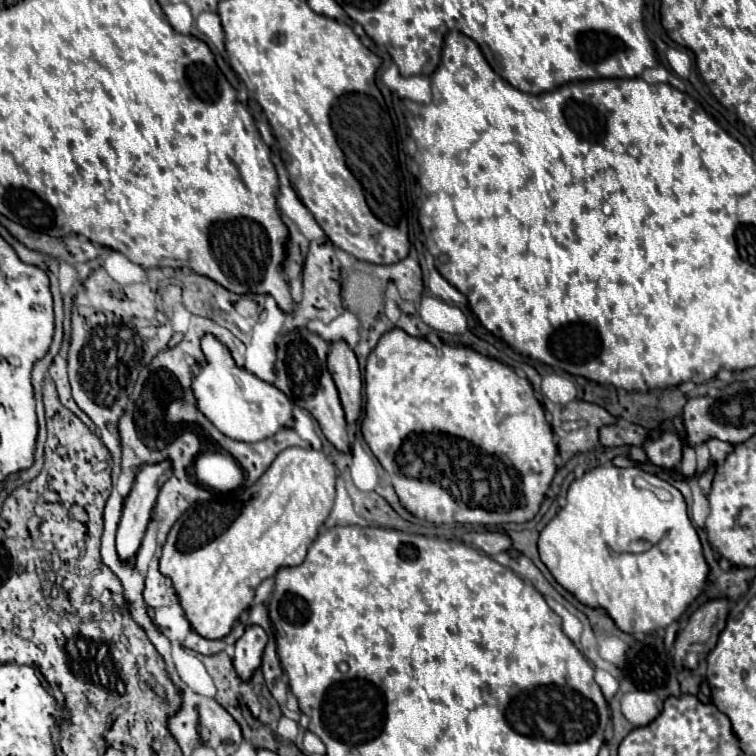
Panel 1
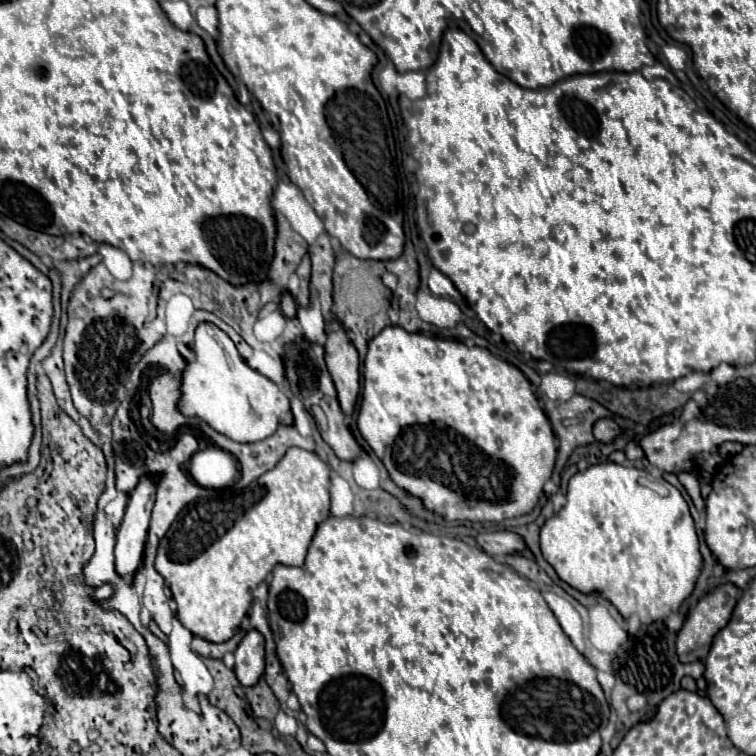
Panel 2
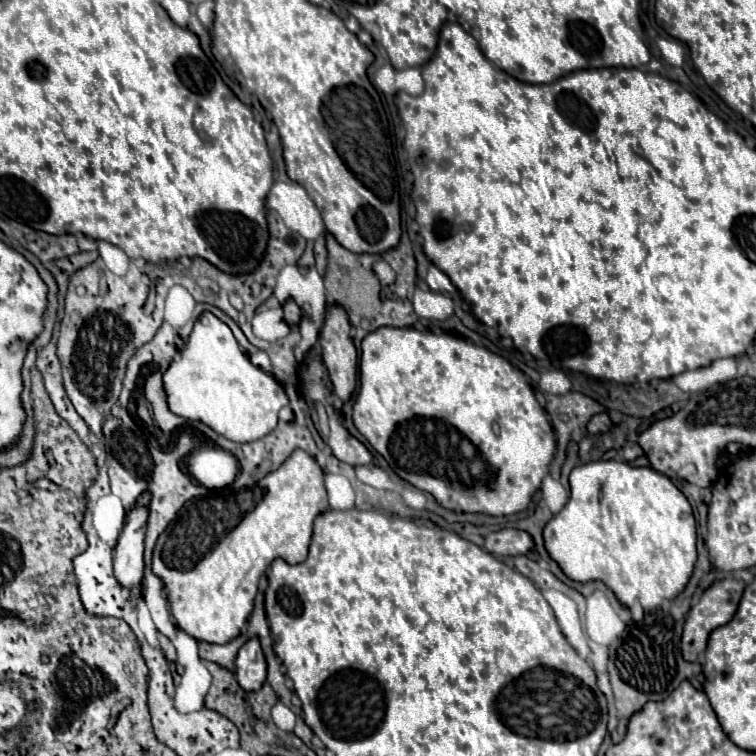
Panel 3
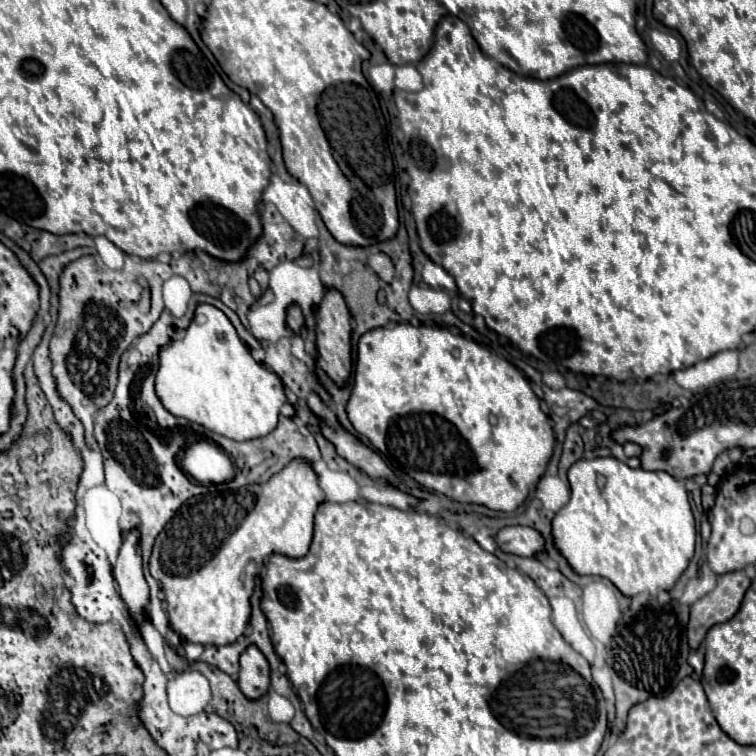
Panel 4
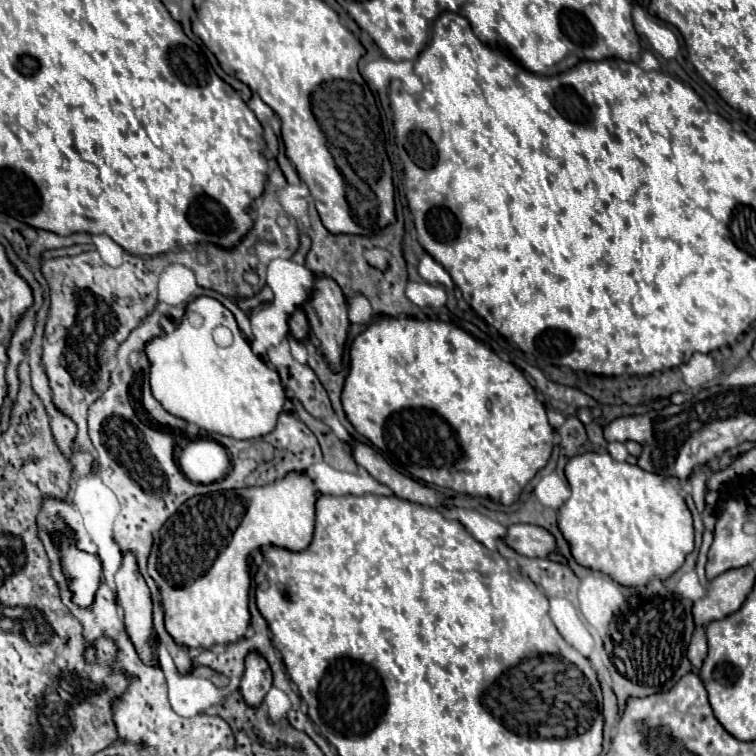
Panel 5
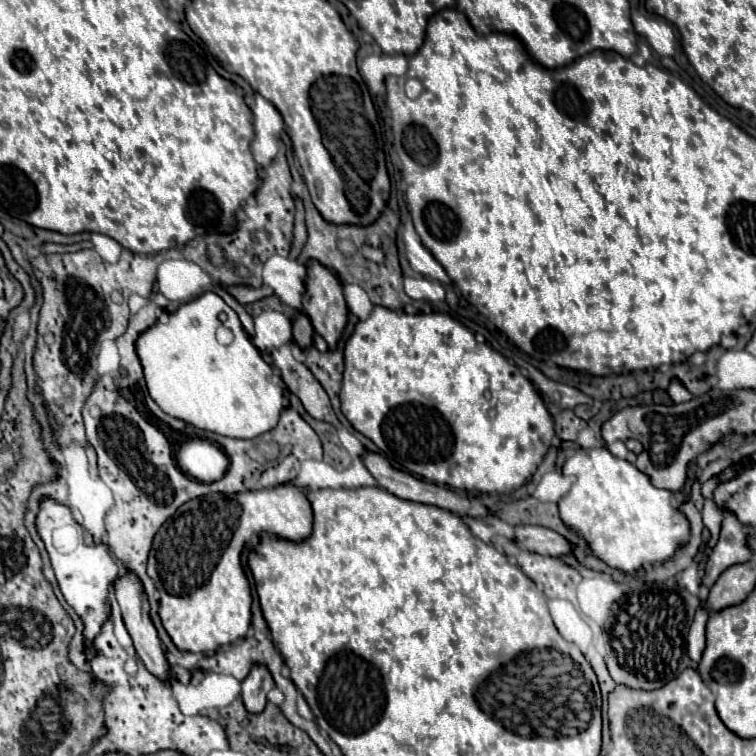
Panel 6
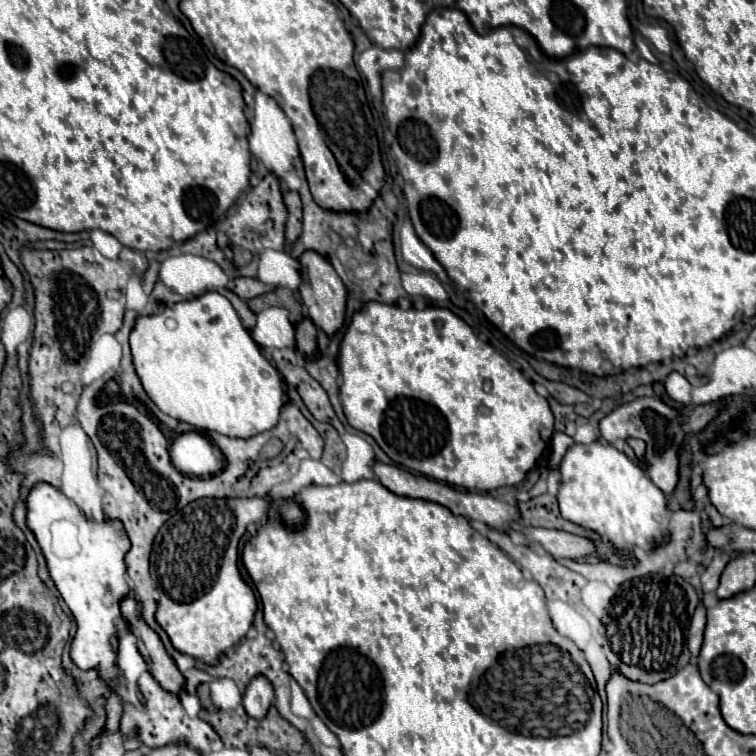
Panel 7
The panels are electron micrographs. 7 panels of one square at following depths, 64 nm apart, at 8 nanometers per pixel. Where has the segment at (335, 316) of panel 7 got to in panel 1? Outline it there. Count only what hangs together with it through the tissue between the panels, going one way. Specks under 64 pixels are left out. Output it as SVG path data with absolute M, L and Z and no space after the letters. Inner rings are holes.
M346 342L330 344L328 372L332 372L340 392L346 422L354 424L362 416L362 376L358 370L358 360Z

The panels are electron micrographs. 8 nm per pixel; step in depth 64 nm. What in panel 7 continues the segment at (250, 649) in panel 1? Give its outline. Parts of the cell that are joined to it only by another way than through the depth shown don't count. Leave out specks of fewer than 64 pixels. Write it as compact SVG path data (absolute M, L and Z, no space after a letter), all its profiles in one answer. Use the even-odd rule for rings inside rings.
M256 674L244 690L242 706L246 708L248 716L260 720L266 716L268 706L272 704L272 698L274 698L274 688L272 688L270 680L264 674Z

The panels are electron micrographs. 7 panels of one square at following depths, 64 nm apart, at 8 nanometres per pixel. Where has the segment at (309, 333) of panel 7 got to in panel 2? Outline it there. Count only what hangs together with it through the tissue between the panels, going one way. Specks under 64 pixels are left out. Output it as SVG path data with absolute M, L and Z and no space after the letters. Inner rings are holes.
M282 292L282 298L280 298L280 310L286 318L294 318L296 316L296 302L294 298L288 294L288 292Z

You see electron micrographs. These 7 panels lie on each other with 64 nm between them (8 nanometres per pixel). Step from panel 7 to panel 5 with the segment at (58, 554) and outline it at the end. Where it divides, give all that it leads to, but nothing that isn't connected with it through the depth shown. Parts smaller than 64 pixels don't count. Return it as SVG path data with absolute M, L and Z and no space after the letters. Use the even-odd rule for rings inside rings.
M62 534L56 536L56 542L62 542L62 564L72 580L70 588L74 592L74 602L80 606L88 606L94 600L94 592L100 584L102 564L96 556L80 552L72 540Z

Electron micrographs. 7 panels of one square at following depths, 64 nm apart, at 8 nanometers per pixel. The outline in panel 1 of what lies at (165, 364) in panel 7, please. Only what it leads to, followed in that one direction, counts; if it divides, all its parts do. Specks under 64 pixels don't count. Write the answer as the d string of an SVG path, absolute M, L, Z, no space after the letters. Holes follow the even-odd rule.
M210 334L202 338L202 350L206 364L194 374L192 390L200 412L232 440L240 442L260 442L274 436L280 428L288 426L292 420L292 402L272 384L256 378L254 374L238 368L230 358L228 350Z

